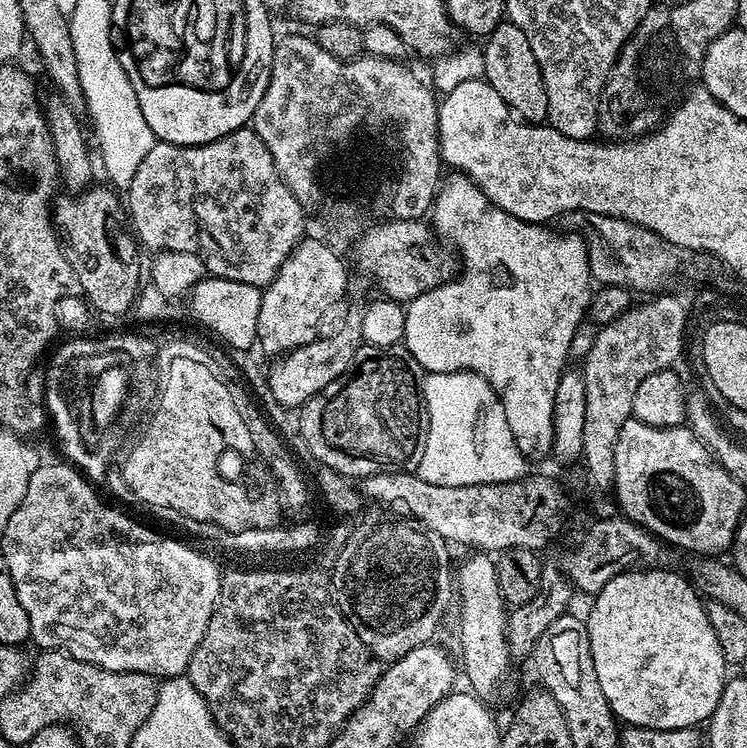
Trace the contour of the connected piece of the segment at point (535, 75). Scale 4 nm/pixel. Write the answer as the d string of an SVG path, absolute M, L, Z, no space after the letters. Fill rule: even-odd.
M502 22L482 44L485 56L485 74L494 90L498 90L502 102L525 124L544 124L548 118L546 86L542 82L542 70L538 70L538 58L526 39L526 34L510 22Z

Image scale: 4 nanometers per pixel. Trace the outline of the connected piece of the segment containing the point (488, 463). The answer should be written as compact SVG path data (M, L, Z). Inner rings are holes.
M430 372L422 380L422 408L426 413L426 427L422 432L422 447L418 452L420 468L418 474L426 482L434 482L438 486L470 486L471 484L508 484L512 480L519 480L525 475L524 464L526 457L520 453L516 445L514 434L510 430L510 422L506 422L506 410L496 396L495 390L475 372Z

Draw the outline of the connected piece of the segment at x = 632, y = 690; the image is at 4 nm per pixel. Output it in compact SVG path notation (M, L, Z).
M664 566L623 572L595 593L596 601L586 615L594 670L598 670L602 694L617 721L633 728L678 730L703 725L712 719L729 679L730 665L724 660L722 646L718 646L718 634L714 634L710 624L705 601L693 581L684 576L667 572Z

